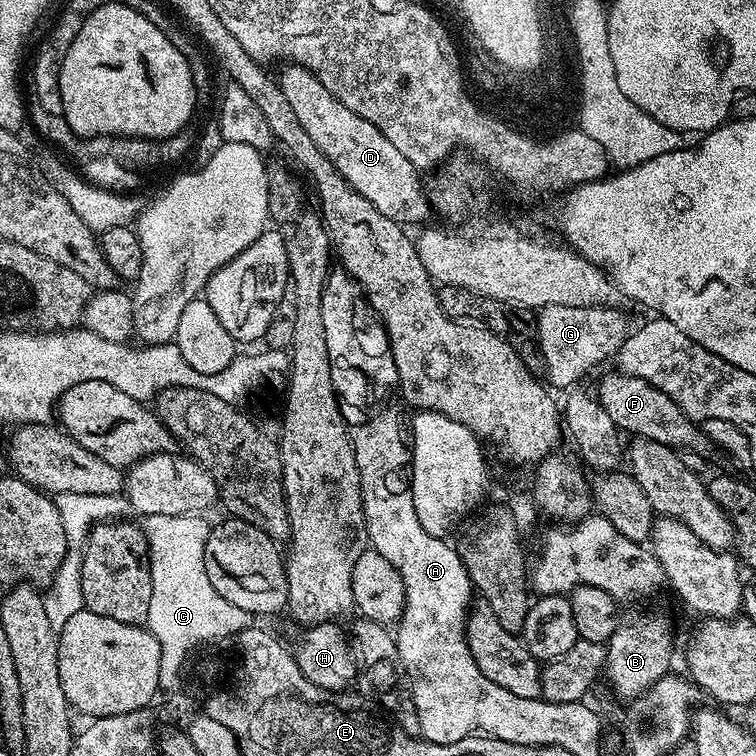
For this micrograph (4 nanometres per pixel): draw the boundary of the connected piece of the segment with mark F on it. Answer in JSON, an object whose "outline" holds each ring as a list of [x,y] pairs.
{"outline":[[[613,370],[601,378],[600,385],[594,388],[594,395],[602,410],[606,410],[610,418],[614,418],[621,433],[632,432],[633,437],[641,436],[654,442],[662,442],[667,448],[694,451],[707,462],[712,462],[718,456],[716,443],[704,433],[703,427],[689,418],[670,397],[662,394],[662,390],[650,386],[650,382]]]}

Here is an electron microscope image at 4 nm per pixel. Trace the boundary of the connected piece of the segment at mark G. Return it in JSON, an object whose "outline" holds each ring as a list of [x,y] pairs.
{"outline":[[[548,304],[539,309],[534,330],[538,343],[538,355],[547,383],[553,388],[573,387],[582,374],[592,366],[613,357],[619,352],[628,336],[630,325],[621,309],[592,305],[590,307],[554,306]]]}

